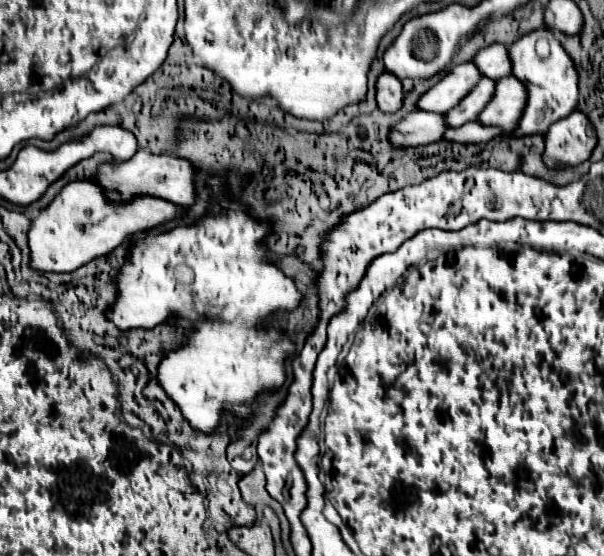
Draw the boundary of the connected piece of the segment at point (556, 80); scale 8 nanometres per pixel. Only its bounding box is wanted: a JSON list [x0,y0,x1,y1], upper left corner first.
[508,29,578,135]

